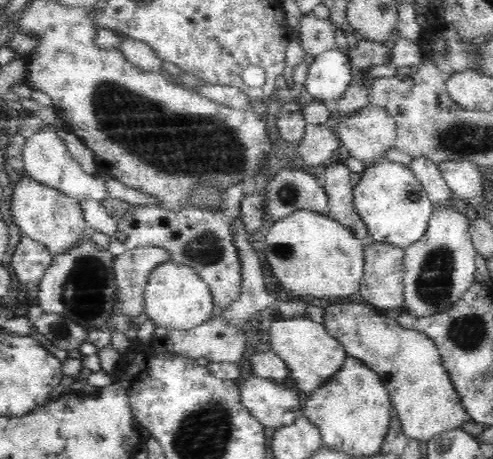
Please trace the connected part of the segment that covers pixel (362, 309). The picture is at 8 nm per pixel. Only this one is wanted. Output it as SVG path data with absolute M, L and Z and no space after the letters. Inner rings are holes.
M338 298L323 310L326 331L345 347L347 355L361 359L380 376L408 437L426 442L434 435L462 429L462 425L473 421L442 363L436 342L423 331L404 327L397 318L387 317L384 311L363 302L346 303Z

